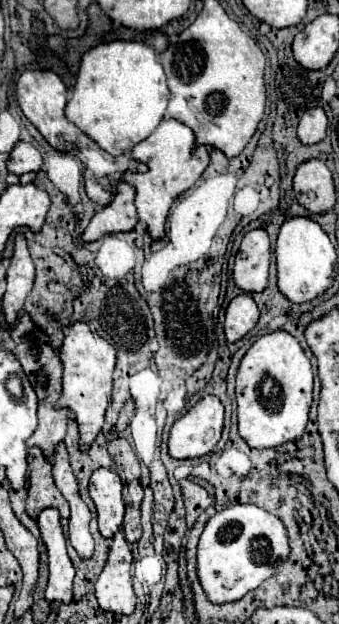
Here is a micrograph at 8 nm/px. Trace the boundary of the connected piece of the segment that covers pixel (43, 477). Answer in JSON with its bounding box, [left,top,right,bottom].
[26,449,70,519]

